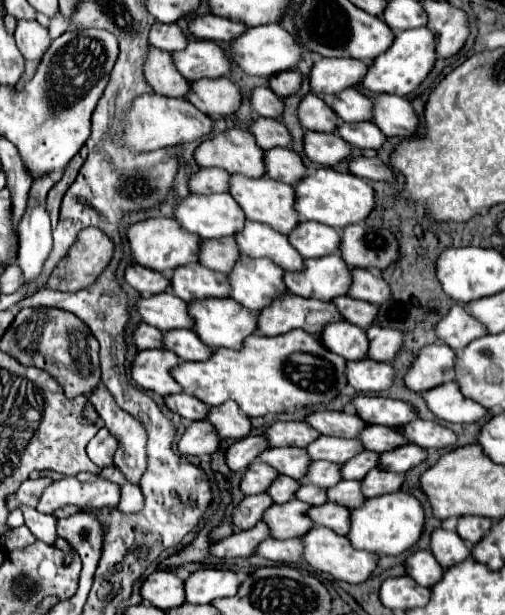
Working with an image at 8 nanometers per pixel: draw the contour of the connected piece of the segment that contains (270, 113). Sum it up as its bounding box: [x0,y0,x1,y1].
[251,86,283,118]

